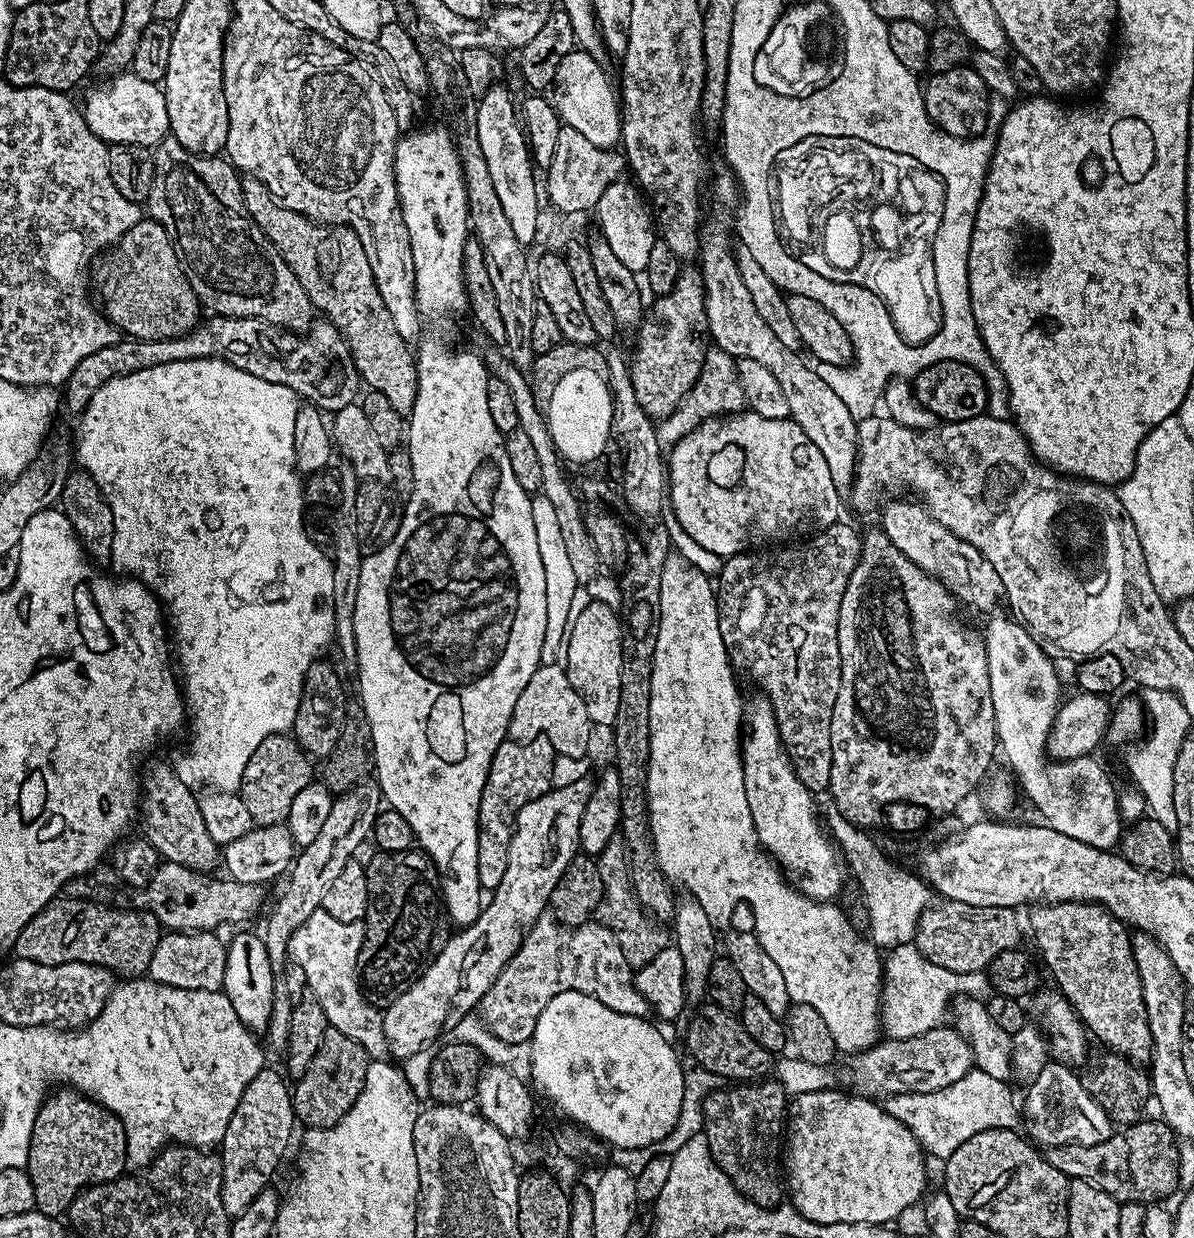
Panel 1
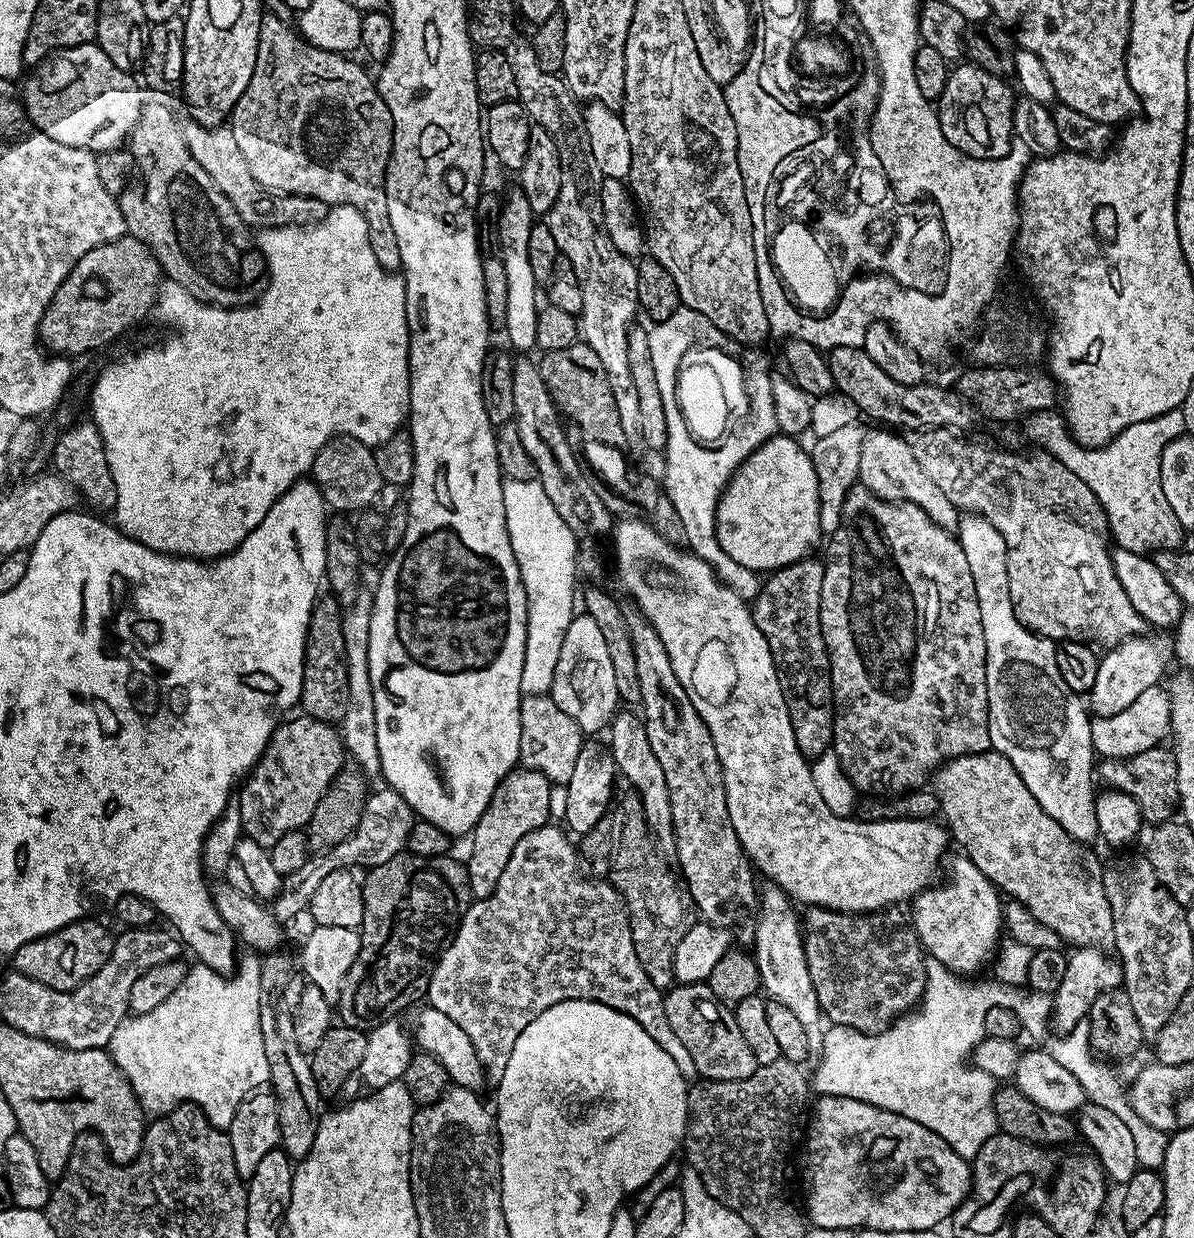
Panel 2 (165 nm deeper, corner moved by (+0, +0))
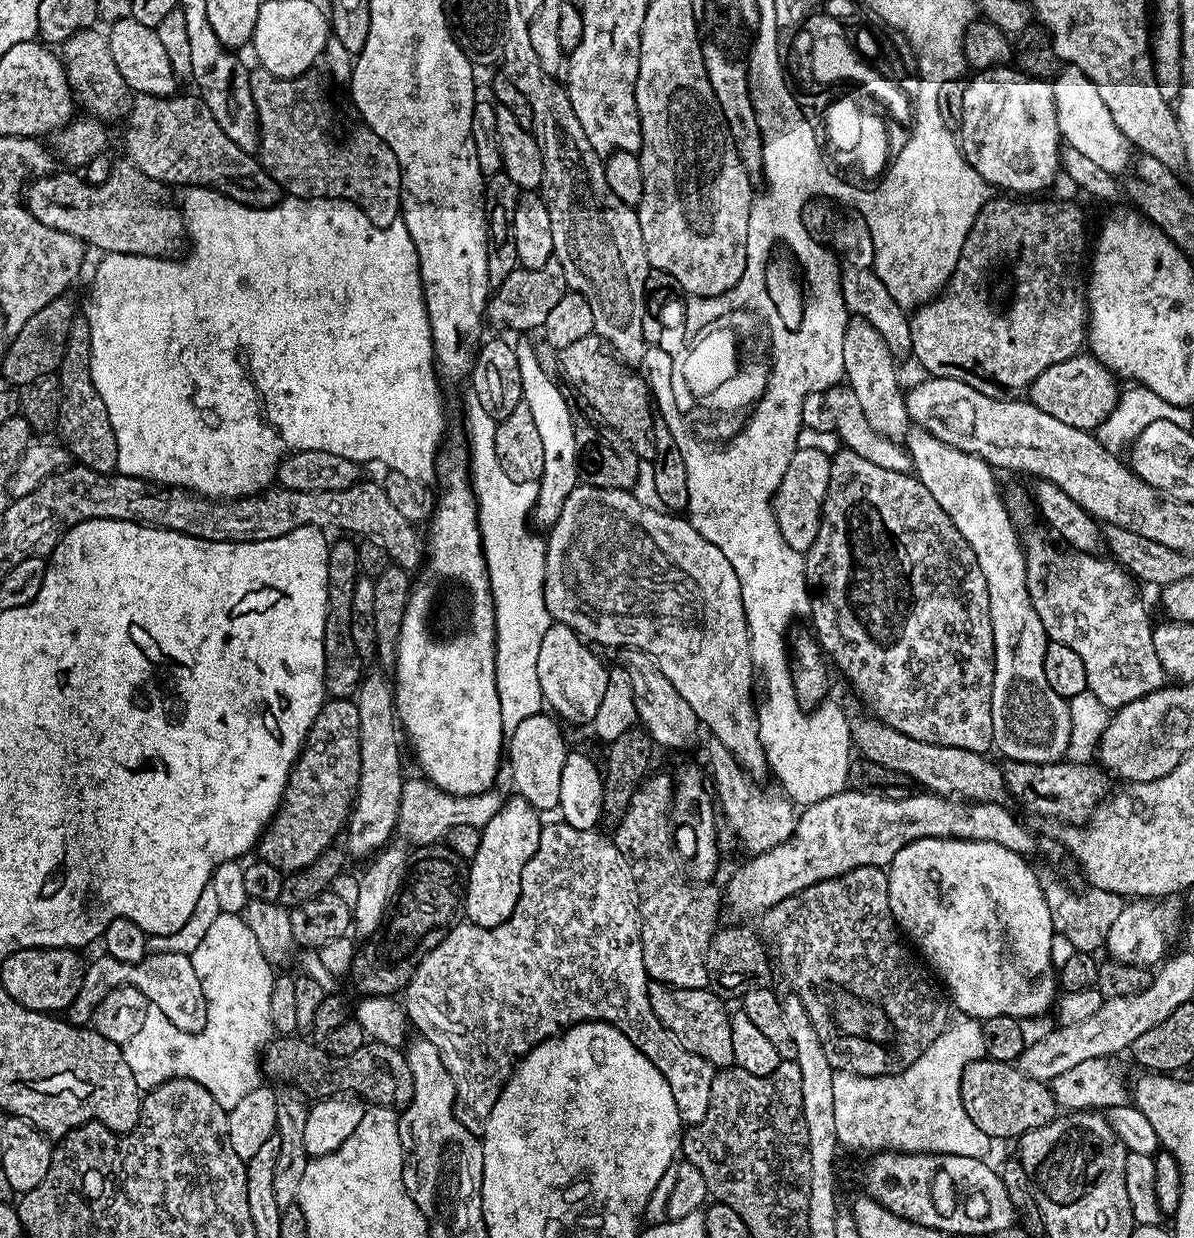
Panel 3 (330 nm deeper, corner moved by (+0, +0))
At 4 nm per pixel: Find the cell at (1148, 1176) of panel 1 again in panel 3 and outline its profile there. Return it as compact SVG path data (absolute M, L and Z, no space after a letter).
M976 1060L962 1074L960 1097L966 1114L970 1114L970 1122L996 1142L1011 1136L1025 1136L1030 1130L1038 1130L1038 1126L1046 1126L1058 1115L1051 1087L1043 1080L1022 1074L1015 1063L1007 1060Z

